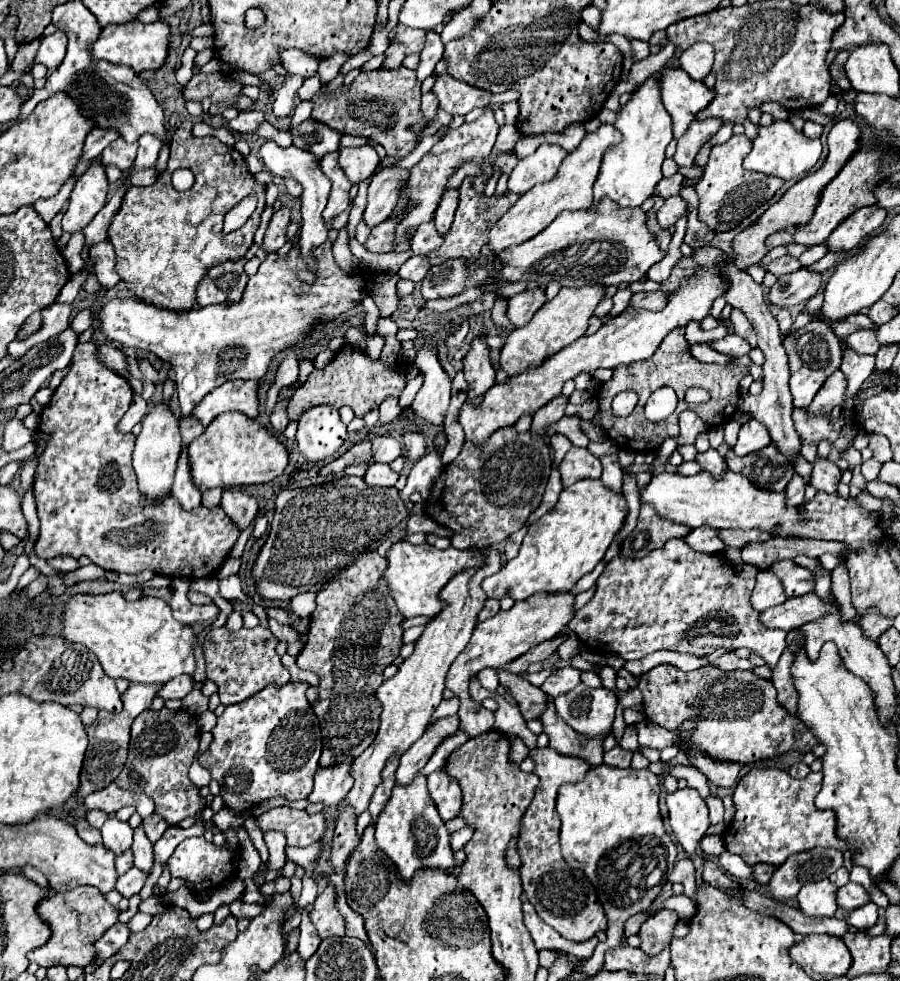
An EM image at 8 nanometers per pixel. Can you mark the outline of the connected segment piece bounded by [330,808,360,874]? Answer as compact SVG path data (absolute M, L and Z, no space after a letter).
M346 808L336 824L334 830L334 842L332 842L332 852L330 852L330 862L336 872L344 874L346 860L350 858L350 852L360 844L360 838L356 836L356 818L350 808Z

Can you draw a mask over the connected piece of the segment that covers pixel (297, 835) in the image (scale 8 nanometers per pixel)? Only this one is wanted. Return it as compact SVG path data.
M272 808L258 816L260 828L280 830L288 838L288 846L310 846L320 840L326 830L326 820L322 814L306 814L304 810L288 810L288 808Z

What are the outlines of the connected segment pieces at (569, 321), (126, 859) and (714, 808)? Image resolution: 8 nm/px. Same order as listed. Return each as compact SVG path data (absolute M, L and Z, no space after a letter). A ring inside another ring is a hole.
M582 286L582 288L560 288L556 298L548 300L536 314L534 318L522 326L516 328L508 338L506 346L500 352L498 366L508 374L508 376L518 376L526 370L538 368L548 356L560 352L562 348L570 346L574 340L584 336L588 328L588 318L592 316L596 304L602 300L604 288L602 286Z
M130 849L126 850L126 852L115 860L115 867L118 876L125 874L133 866L133 854Z
M710 794L710 796L708 796L708 800L706 800L706 804L708 804L708 808L710 808L710 824L714 826L714 824L722 822L722 816L724 816L724 806L722 806L722 800L720 800L718 796Z

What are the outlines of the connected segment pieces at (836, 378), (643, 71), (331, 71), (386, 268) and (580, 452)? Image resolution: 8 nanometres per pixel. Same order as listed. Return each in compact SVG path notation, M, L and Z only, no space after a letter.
M836 370L824 382L824 386L818 390L818 394L814 396L814 400L806 406L806 412L810 412L810 416L824 416L824 414L828 414L834 406L842 404L844 392L846 392L844 374L840 370Z
M667 43L665 47L656 54L650 54L648 58L637 62L632 65L630 76L621 78L618 84L614 86L614 94L624 94L624 92L630 92L635 90L638 85L641 85L649 76L660 71L672 58L675 52L675 46L672 43Z
M334 54L330 56L328 60L322 60L320 62L320 68L318 68L318 76L320 76L320 82L322 84L328 84L330 80L334 80L340 72L340 66L346 62L348 58L344 54Z
M352 240L350 250L360 260L360 268L370 270L374 274L398 272L398 268L412 256L412 250L408 250L406 254L372 254L362 244L358 244L356 240Z
M572 446L566 452L564 460L560 462L560 474L562 474L562 484L568 488L582 478L592 478L592 480L600 478L602 464L600 464L600 458L592 456L586 448Z

